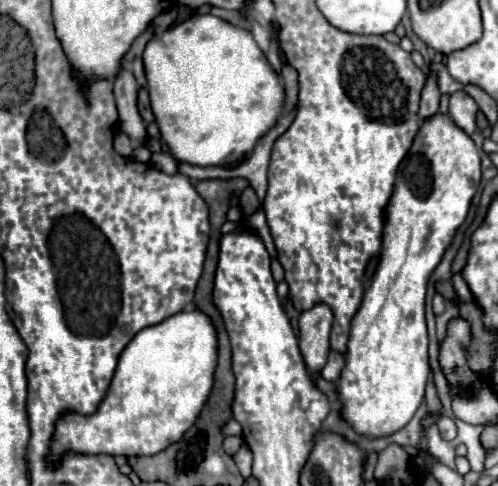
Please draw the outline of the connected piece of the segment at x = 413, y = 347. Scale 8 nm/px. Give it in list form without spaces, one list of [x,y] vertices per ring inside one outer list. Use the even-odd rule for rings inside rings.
[[[436,114],[428,122],[422,124],[420,132],[414,138],[414,144],[412,144],[408,156],[404,158],[404,162],[398,168],[396,188],[394,188],[394,194],[392,194],[390,204],[386,208],[386,228],[384,228],[384,242],[382,242],[380,262],[376,266],[376,272],[374,272],[368,288],[364,290],[362,306],[360,306],[360,310],[356,312],[356,316],[352,320],[352,330],[350,330],[350,340],[348,340],[348,352],[346,352],[346,366],[344,366],[344,370],[342,370],[342,374],[340,374],[338,382],[336,382],[336,394],[338,394],[338,400],[342,404],[340,414],[354,428],[356,434],[362,434],[362,436],[368,436],[368,438],[378,438],[378,436],[390,436],[390,432],[398,432],[398,428],[404,428],[412,420],[414,412],[420,408],[420,404],[424,400],[424,388],[426,388],[426,378],[428,378],[428,334],[426,334],[426,320],[424,320],[426,284],[428,284],[428,278],[434,272],[434,268],[440,264],[442,254],[450,246],[456,230],[466,220],[468,210],[470,210],[470,202],[472,202],[472,198],[474,198],[474,194],[478,190],[478,184],[480,184],[480,176],[482,176],[482,172],[480,172],[480,152],[476,150],[472,138],[466,136],[458,126],[454,126],[452,120],[446,114]]]

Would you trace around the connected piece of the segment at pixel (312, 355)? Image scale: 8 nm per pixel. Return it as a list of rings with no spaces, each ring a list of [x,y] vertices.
[[[320,302],[314,308],[306,310],[300,314],[300,352],[304,358],[304,364],[308,368],[308,374],[312,380],[316,380],[320,376],[320,370],[326,364],[328,358],[328,336],[330,336],[330,326],[332,326],[332,310]]]

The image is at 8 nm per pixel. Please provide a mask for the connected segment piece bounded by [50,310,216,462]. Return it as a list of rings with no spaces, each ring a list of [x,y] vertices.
[[[200,310],[178,312],[166,318],[162,324],[144,328],[130,340],[118,358],[118,366],[104,400],[98,404],[96,412],[82,416],[76,412],[66,412],[58,418],[54,436],[50,442],[50,458],[60,462],[66,452],[74,454],[108,454],[108,456],[154,456],[178,442],[182,434],[196,422],[214,382],[216,368],[216,330],[206,314]]]

